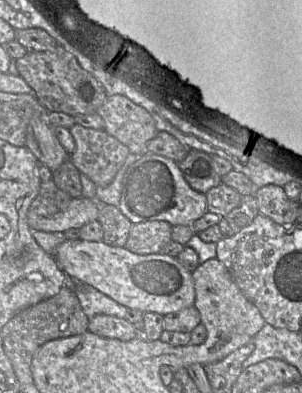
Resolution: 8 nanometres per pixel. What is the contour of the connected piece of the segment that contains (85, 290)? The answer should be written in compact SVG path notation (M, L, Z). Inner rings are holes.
M75 282L74 292L77 295L83 312L91 319L95 315L111 315L126 319L128 308L117 303L96 288Z

